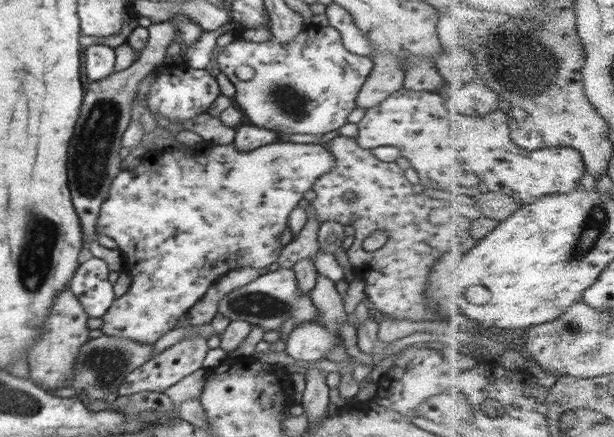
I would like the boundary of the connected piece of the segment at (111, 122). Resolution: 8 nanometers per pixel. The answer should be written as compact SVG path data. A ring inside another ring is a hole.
M167 20L151 23L147 27L149 38L145 47L138 53L134 63L127 69L110 74L98 81L92 81L80 108L81 116L74 126L74 133L68 150L68 187L72 203L79 215L84 244L97 236L96 220L101 203L109 194L113 179L121 172L121 137L131 118L132 102L135 101L137 84L148 76L155 67L164 63L166 50L177 36L176 24Z

